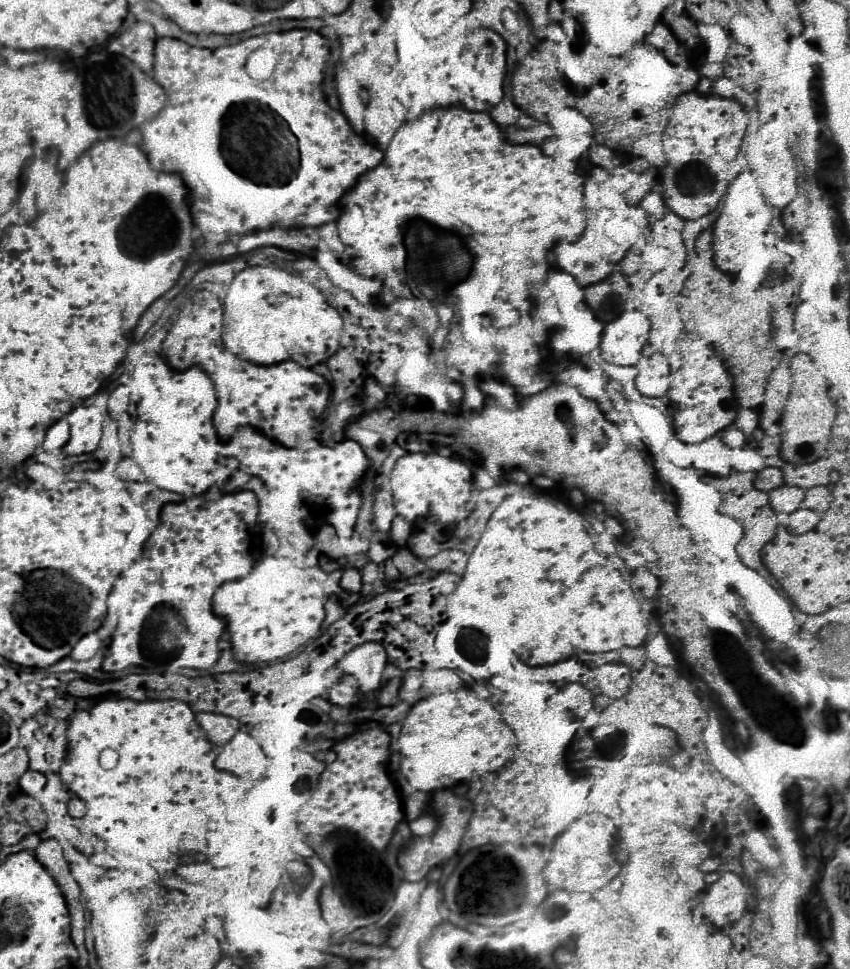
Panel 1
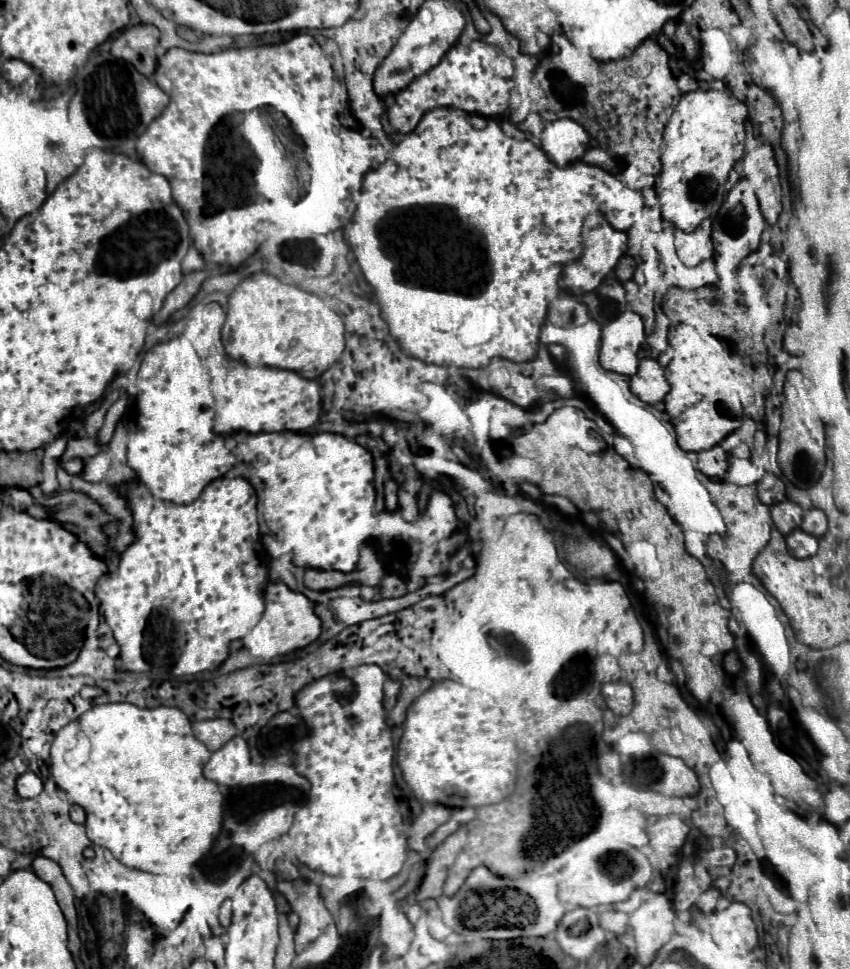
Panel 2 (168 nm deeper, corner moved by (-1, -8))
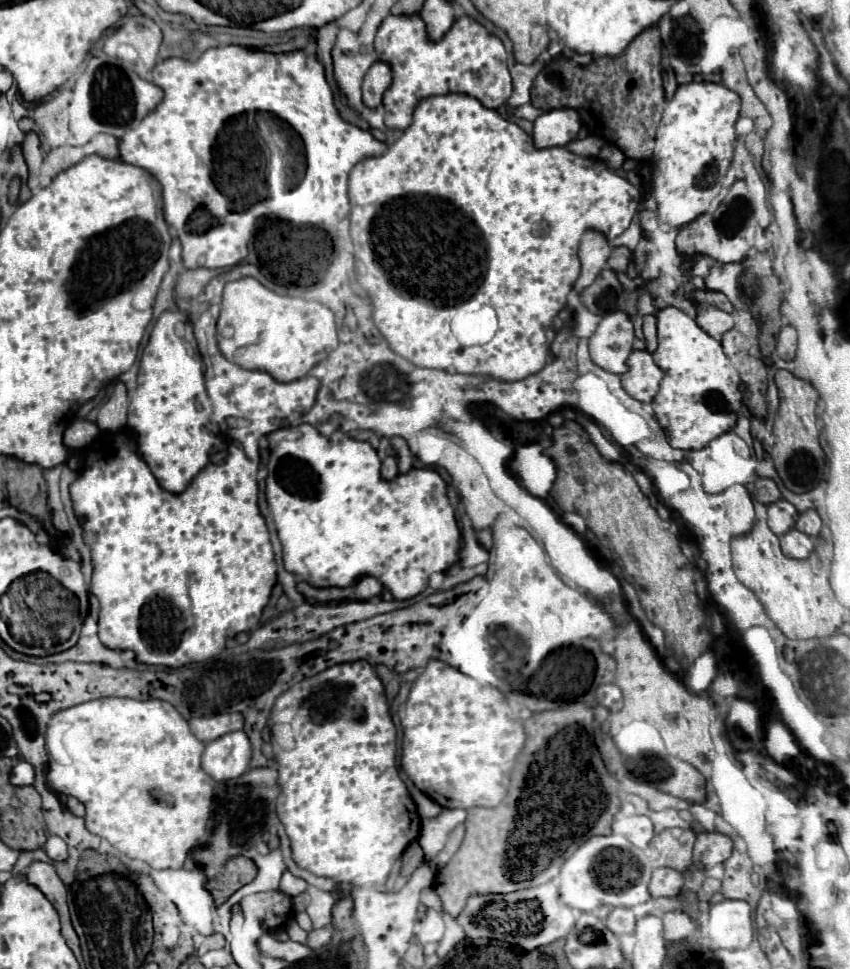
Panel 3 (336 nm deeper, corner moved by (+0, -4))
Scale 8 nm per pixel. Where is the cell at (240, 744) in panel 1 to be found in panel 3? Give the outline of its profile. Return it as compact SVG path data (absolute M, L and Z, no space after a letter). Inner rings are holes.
M233 731L205 745L201 765L215 781L227 781L243 775L249 769L249 761L251 743L245 731Z

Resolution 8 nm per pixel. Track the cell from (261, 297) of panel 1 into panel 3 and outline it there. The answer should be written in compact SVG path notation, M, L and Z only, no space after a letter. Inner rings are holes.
M253 277L225 285L217 321L217 343L231 363L249 371L269 373L281 383L305 377L311 367L339 345L335 317L329 307L301 297L277 295Z

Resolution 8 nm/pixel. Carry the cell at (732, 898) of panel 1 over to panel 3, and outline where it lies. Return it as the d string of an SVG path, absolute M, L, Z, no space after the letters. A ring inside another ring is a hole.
M725 899L711 903L705 915L699 915L701 933L719 949L745 949L753 939L751 907L747 901Z

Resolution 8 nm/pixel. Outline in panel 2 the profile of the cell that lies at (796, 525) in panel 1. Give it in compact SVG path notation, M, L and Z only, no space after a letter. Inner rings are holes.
M802 529L792 531L792 533L786 537L786 543L788 543L792 555L798 557L798 559L810 557L810 555L814 555L814 553L818 551L818 539L812 537L812 535L808 535L808 533L804 533Z

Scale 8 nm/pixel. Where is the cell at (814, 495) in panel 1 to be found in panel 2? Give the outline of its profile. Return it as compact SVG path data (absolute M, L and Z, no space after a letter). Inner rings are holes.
M808 509L804 513L804 523L802 523L802 529L814 537L822 537L828 529L828 523L826 523L826 515L824 511L820 509Z

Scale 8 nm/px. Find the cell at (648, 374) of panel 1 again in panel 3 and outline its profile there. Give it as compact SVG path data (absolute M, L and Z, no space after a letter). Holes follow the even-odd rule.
M631 351L627 357L629 371L621 375L623 389L641 403L651 403L659 391L663 371L655 365L649 351Z

